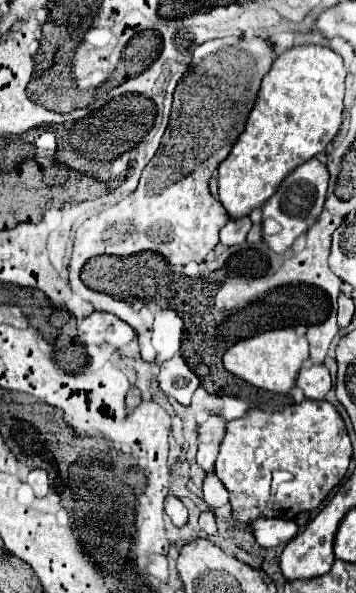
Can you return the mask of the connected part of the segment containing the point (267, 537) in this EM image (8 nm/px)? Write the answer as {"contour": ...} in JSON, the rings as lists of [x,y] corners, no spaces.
{"contour":[[[256,519],[252,521],[252,535],[262,547],[278,547],[296,537],[298,527],[288,519]]]}

